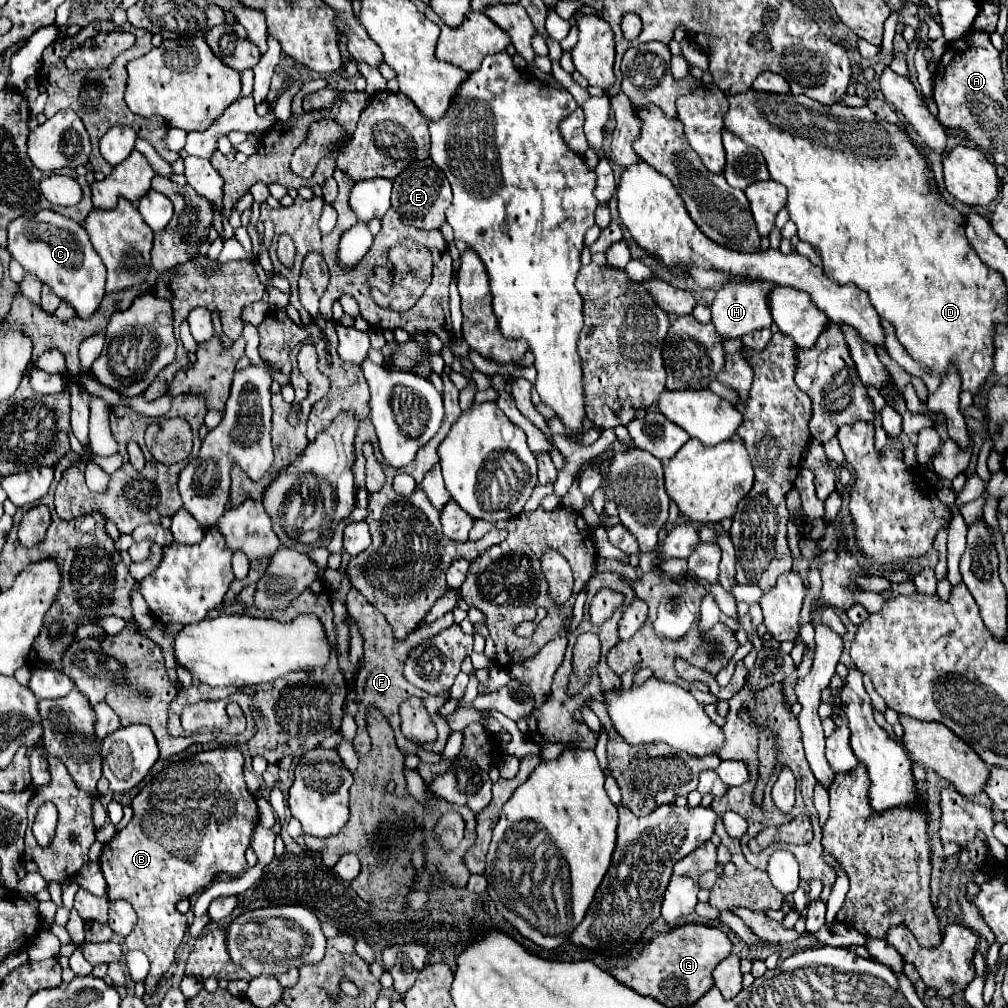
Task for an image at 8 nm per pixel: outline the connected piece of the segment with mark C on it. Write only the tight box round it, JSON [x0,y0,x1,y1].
[6,209,106,319]

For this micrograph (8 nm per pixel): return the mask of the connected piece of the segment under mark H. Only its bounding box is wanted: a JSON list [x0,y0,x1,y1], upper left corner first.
[712,283,774,339]

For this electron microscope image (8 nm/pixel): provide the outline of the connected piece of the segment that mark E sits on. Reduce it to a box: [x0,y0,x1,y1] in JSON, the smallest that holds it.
[392,159,452,231]

